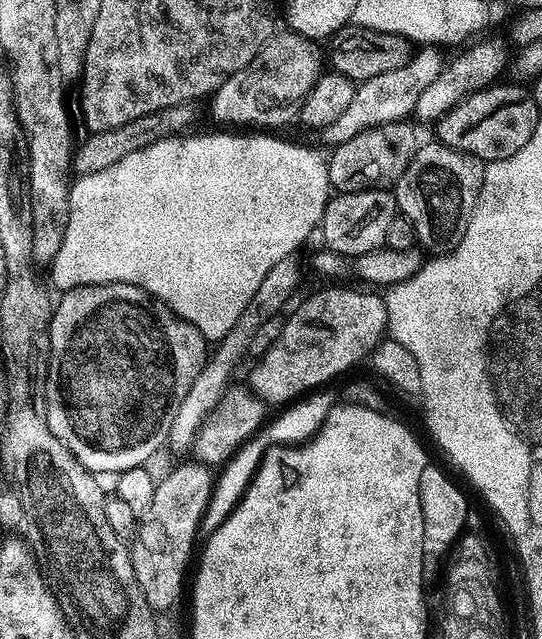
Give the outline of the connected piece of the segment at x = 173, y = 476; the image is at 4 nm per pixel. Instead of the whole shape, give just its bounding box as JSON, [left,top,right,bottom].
[129,462,214,607]

